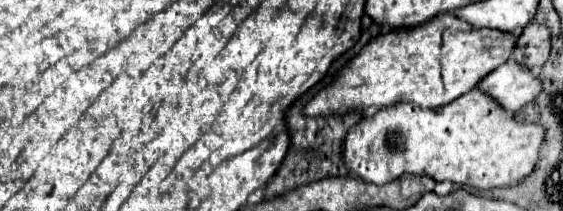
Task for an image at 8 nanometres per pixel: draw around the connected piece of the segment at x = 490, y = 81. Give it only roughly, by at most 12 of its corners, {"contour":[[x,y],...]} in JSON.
{"contour":[[510,59],[432,111],[394,103],[346,167],[478,191],[524,181],[546,135],[512,113],[542,81]]}

